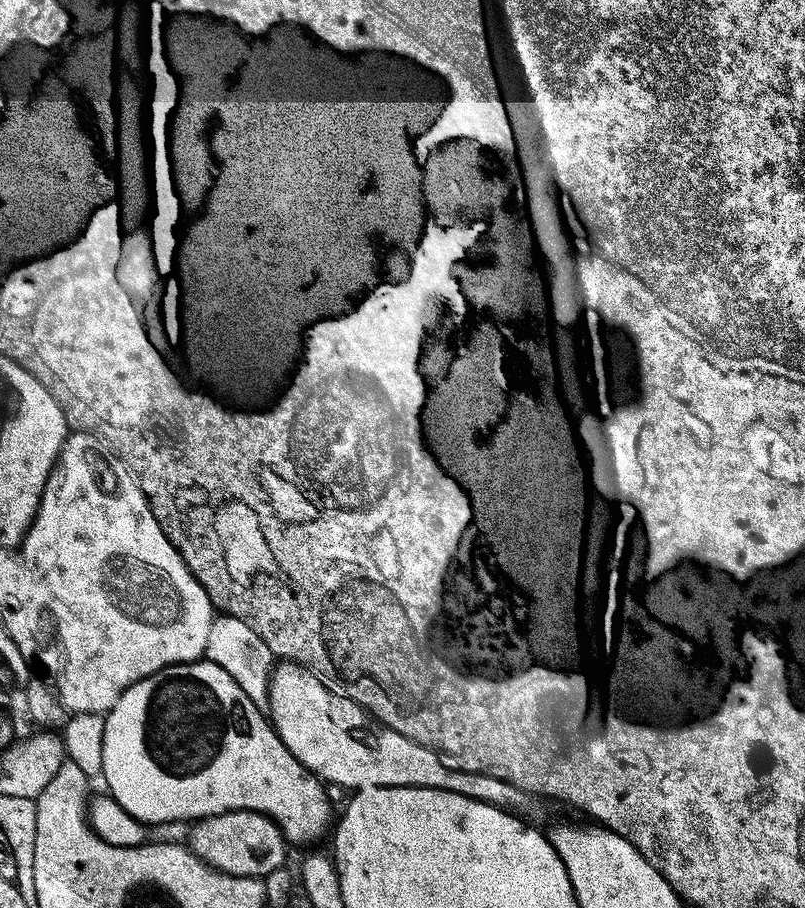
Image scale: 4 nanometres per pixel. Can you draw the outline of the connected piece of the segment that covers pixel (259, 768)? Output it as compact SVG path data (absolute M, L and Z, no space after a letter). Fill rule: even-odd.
M201 658L192 660L188 664L171 664L168 668L158 670L154 674L134 682L134 686L130 686L120 695L118 702L104 716L104 720L102 780L108 783L107 795L113 796L118 802L118 806L122 806L122 810L126 810L126 814L139 820L141 824L145 826L168 824L171 820L195 822L203 820L205 816L217 816L223 812L260 812L263 816L269 816L280 827L280 832L289 845L308 844L304 846L312 846L315 845L312 844L315 840L322 839L327 832L329 835L330 825L334 820L332 804L328 801L327 790L329 791L329 789L322 783L320 777L304 768L302 762L298 762L298 758L294 758L294 754L290 754L290 750L282 742L276 729L272 727L269 717L258 705L250 702L250 698L246 698L246 690L242 690L242 686L238 686L238 682L234 682L234 678L230 678L230 674L226 674L226 670L222 670L222 666L218 666L212 660Z

